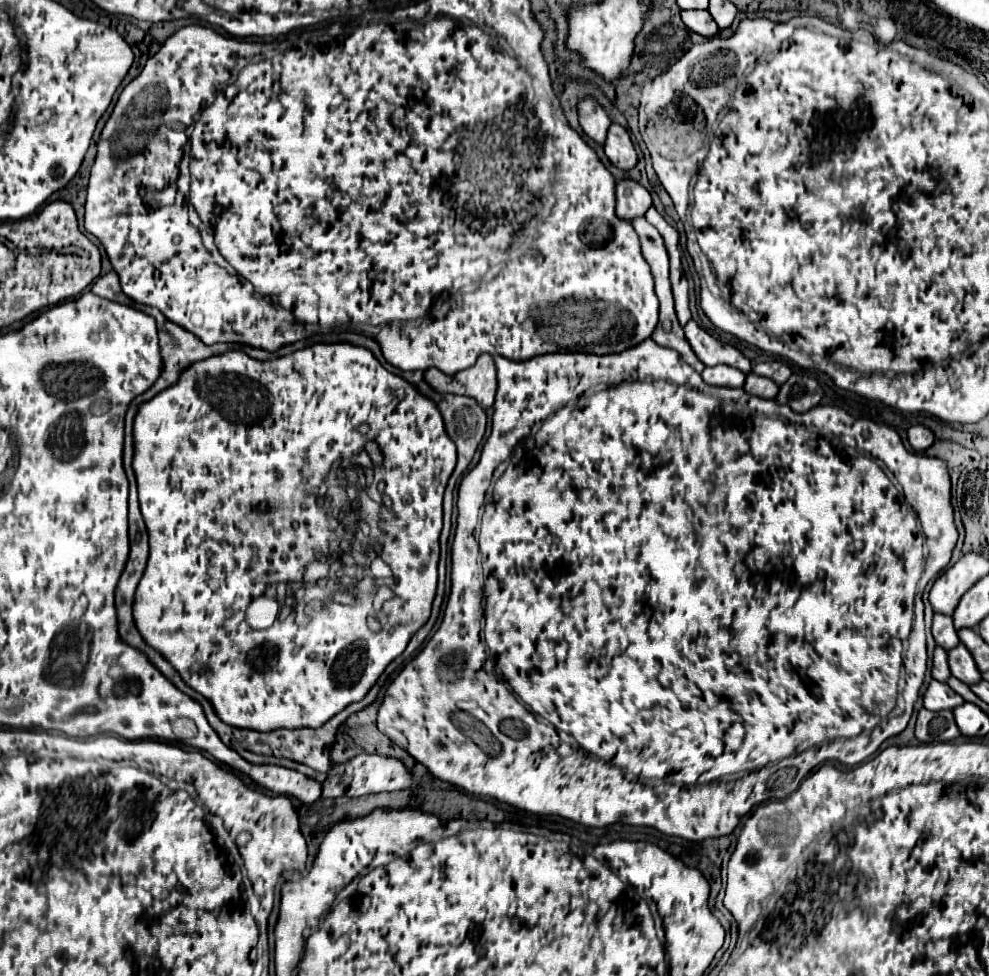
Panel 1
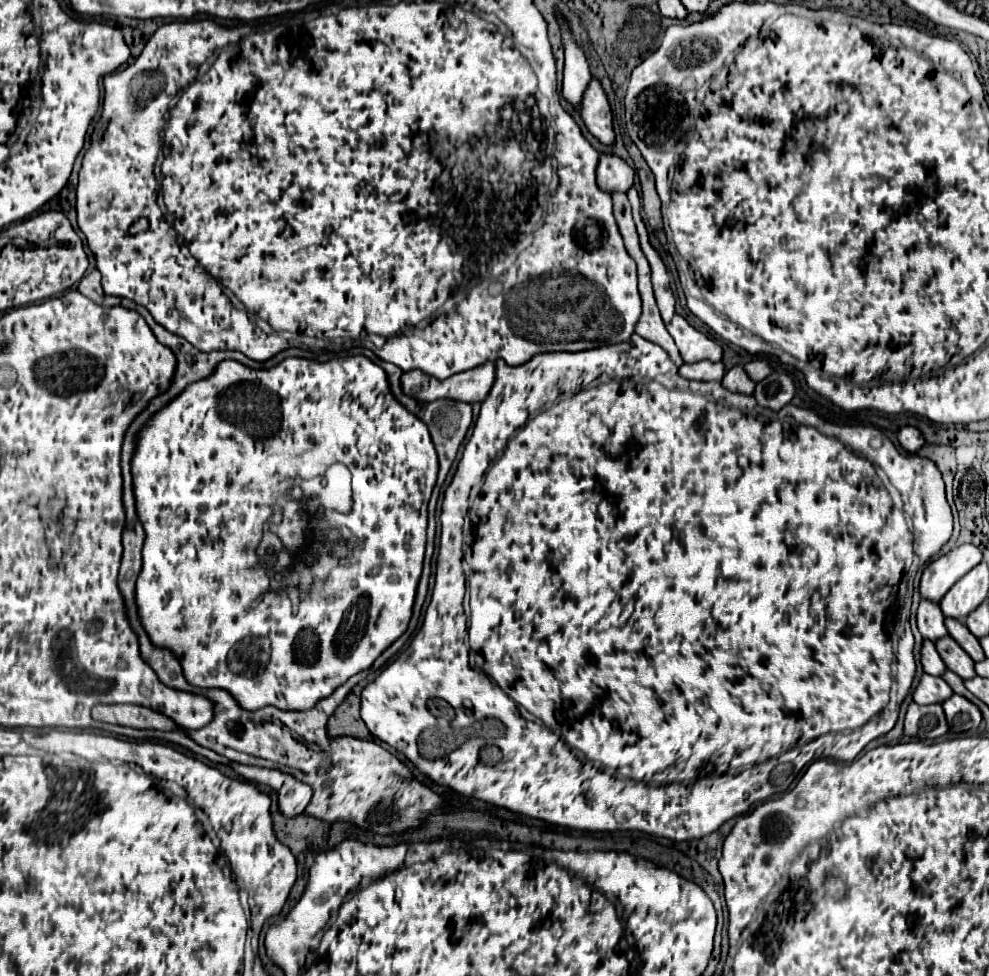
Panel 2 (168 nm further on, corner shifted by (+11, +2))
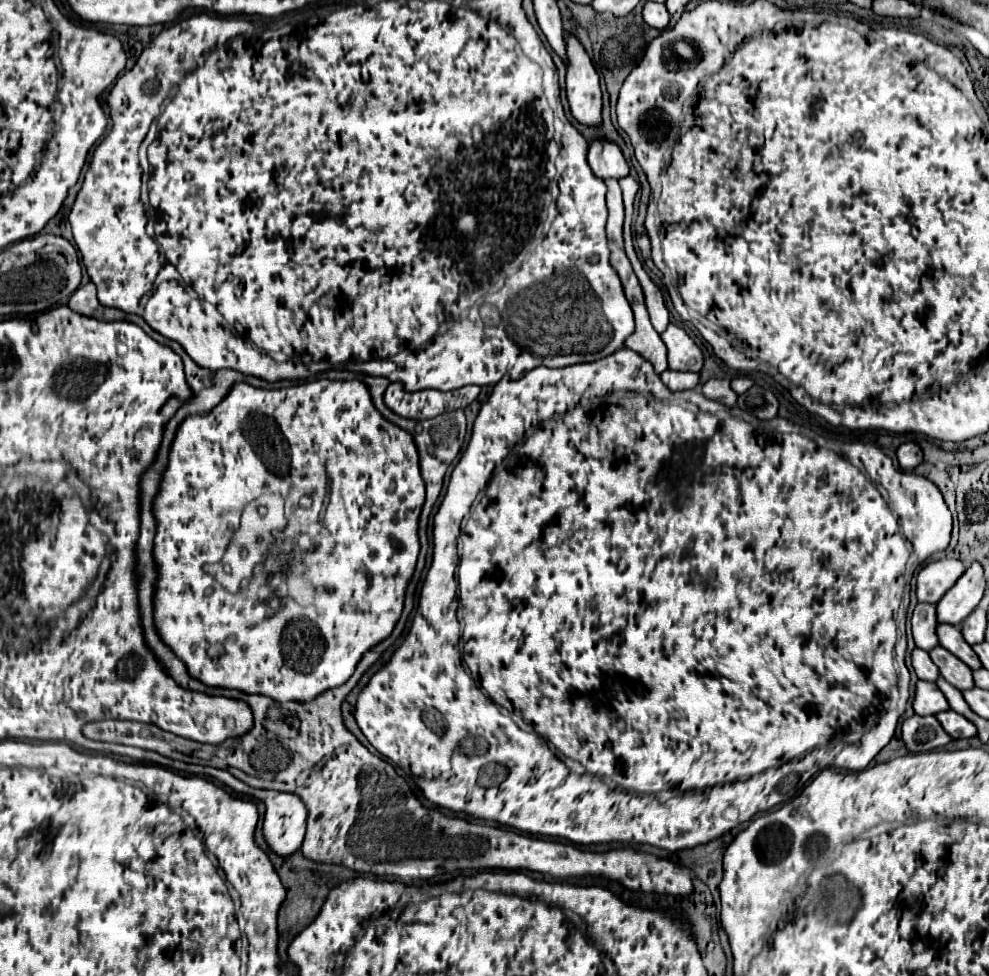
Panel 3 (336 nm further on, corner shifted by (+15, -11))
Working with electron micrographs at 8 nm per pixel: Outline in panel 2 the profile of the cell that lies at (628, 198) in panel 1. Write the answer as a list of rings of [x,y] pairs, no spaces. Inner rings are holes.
[[[602,154],[598,162],[598,186],[608,192],[628,192],[634,184],[634,170],[618,156]]]

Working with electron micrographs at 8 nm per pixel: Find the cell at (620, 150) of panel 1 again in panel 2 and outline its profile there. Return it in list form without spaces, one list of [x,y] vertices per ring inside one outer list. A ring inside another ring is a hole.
[[[592,80],[588,86],[582,104],[582,120],[594,138],[598,138],[604,146],[614,146],[616,138],[612,128],[612,112],[598,80]]]

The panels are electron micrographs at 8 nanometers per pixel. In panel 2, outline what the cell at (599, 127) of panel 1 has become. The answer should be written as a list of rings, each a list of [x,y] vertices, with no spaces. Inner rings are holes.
[[[558,16],[558,22],[562,24],[562,40],[564,40],[564,50],[566,50],[562,96],[576,110],[580,110],[580,102],[584,98],[584,92],[586,92],[592,76],[590,76],[590,70],[588,70],[588,62],[584,58],[584,52],[574,44],[574,40],[568,34],[566,24],[564,24],[564,20],[560,16]]]

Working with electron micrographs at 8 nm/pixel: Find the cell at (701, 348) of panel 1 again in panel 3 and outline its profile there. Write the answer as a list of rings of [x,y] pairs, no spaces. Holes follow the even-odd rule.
[[[668,325],[668,329],[662,333],[662,341],[668,349],[668,369],[696,373],[702,369],[702,353],[682,327]]]

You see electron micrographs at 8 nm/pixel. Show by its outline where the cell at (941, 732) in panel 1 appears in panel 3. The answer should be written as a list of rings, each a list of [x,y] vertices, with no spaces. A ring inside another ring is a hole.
[[[912,715],[902,723],[902,739],[912,753],[934,751],[952,741],[952,737],[942,729],[936,717]]]

